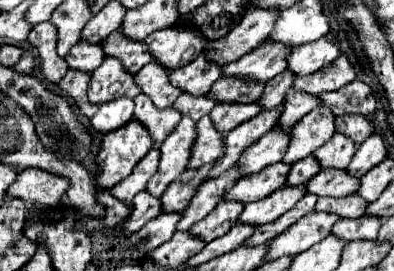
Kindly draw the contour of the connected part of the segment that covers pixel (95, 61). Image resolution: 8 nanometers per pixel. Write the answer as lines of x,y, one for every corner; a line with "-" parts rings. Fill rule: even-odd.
78,41
64,59
70,69
78,69
82,73
92,73
104,61
104,55
102,55
100,43
90,45
90,43

